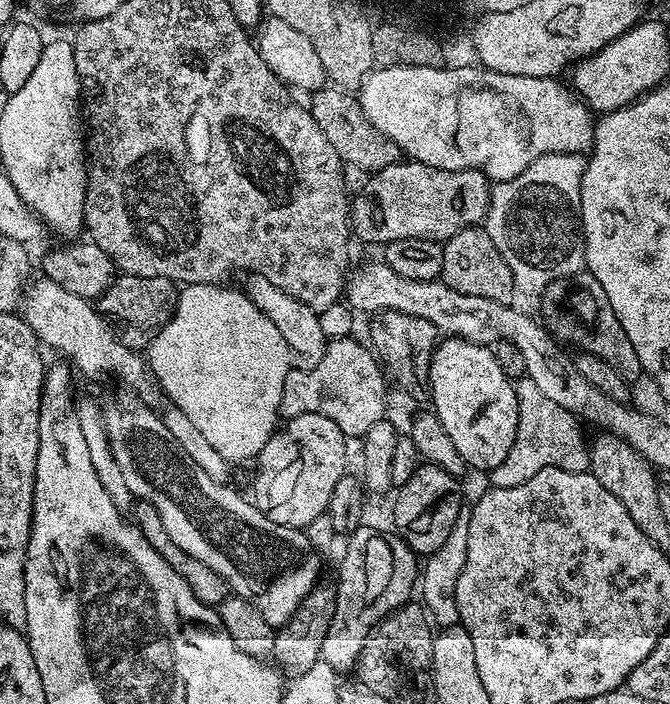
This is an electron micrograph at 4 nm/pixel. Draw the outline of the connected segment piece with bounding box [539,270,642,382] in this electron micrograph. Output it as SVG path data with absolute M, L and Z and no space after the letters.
M586 270L579 273L579 280L580 284L572 284L576 282L569 282L567 279L556 280L549 288L544 289L539 297L539 300L541 299L540 312L544 315L543 327L547 328L557 341L569 340L570 343L577 344L580 352L589 352L602 358L602 362L610 362L610 366L617 368L624 380L633 382L642 373L638 354L634 351L634 346L630 343L626 330L622 330L622 322L618 322L618 314L614 314L614 310L610 306L610 298L606 298L606 290L602 290L598 278L594 278Z

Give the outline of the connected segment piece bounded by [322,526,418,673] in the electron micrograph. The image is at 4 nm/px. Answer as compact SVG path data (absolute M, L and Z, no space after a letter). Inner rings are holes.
M361 526L348 536L346 554L338 561L340 577L334 580L336 609L334 622L322 642L323 659L341 673L351 673L377 624L413 599L412 587L418 584L417 553L399 535L383 536Z

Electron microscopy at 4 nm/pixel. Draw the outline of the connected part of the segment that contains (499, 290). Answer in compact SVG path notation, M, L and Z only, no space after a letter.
M483 227L467 228L443 241L442 266L440 276L444 284L462 294L474 294L478 298L490 298L503 304L512 304L517 295L514 286L514 274L506 266L506 258L498 254L498 246L490 239Z

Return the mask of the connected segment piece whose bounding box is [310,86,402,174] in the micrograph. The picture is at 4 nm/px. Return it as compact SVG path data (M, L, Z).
M325 86L311 93L310 100L310 111L314 122L318 122L318 130L326 134L330 146L338 150L341 160L349 169L361 168L364 174L371 174L401 160L402 153L398 145L372 125L370 118L366 118L359 99L351 91Z

